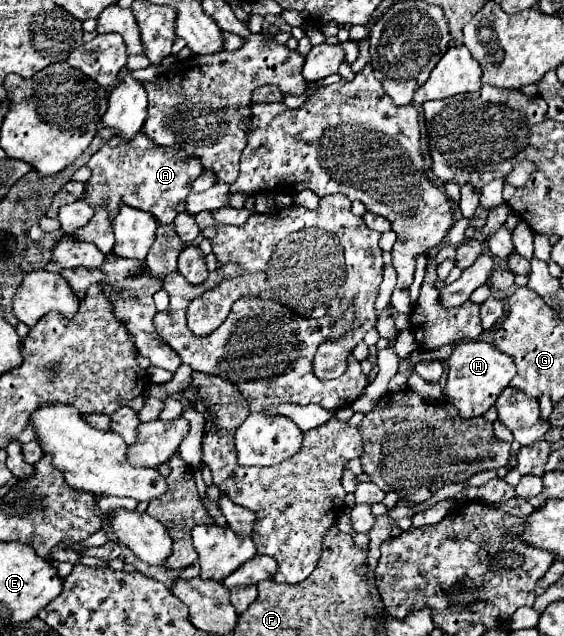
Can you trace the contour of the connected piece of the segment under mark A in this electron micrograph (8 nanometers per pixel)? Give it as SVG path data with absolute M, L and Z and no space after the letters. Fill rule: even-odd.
M144 131L134 135L132 141L114 135L90 157L86 167L92 171L92 177L86 181L80 201L88 203L94 211L106 207L110 221L118 213L118 207L130 205L152 213L160 223L172 223L178 213L186 211L184 203L192 191L192 183L204 171L198 157L186 157L182 149L156 145L148 135L144 135Z

